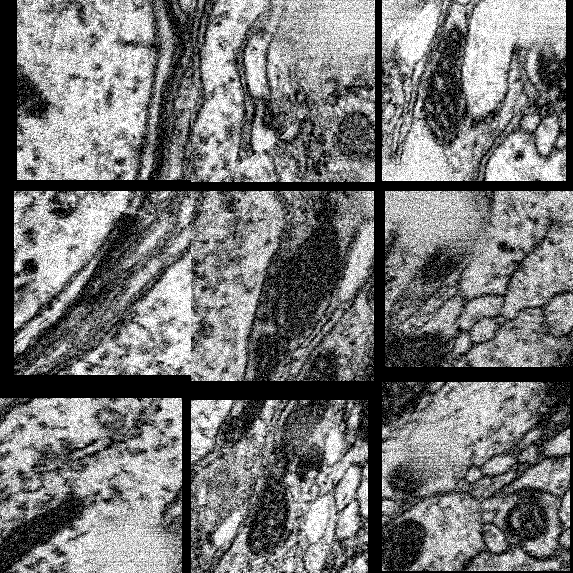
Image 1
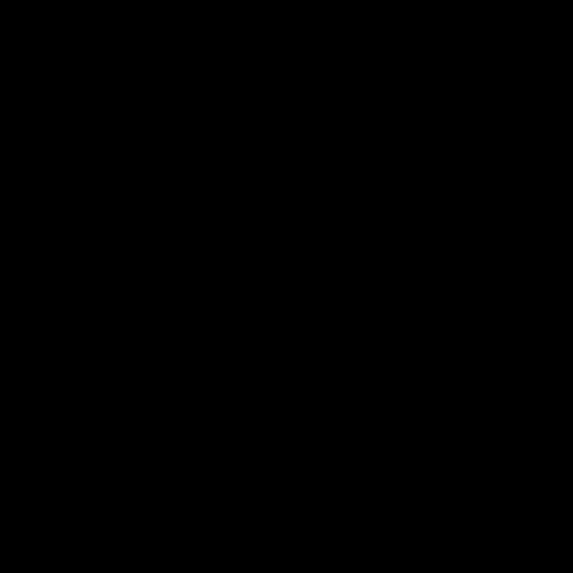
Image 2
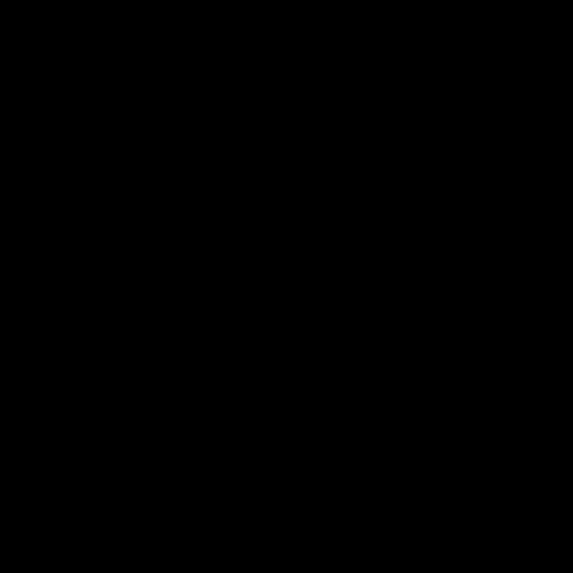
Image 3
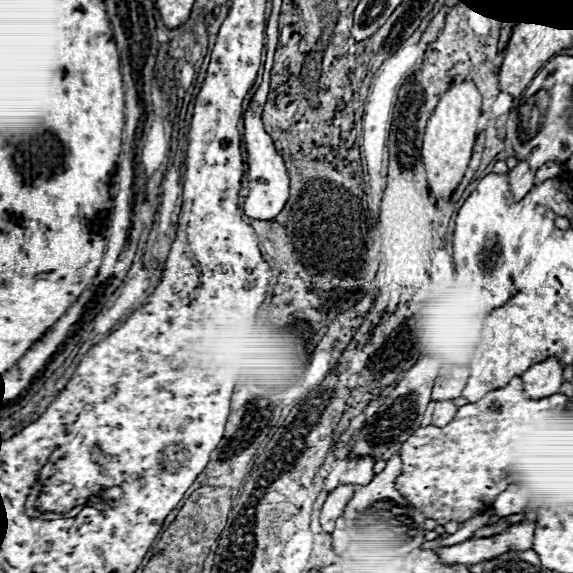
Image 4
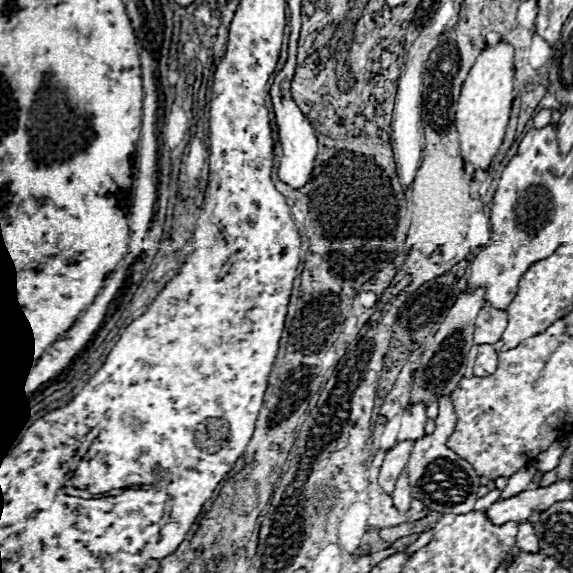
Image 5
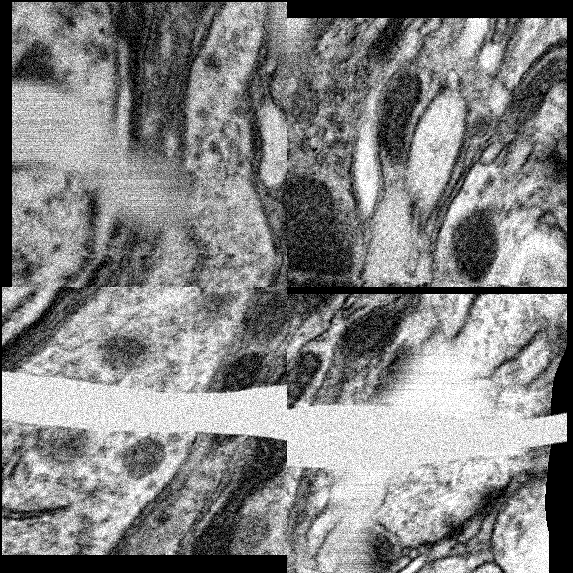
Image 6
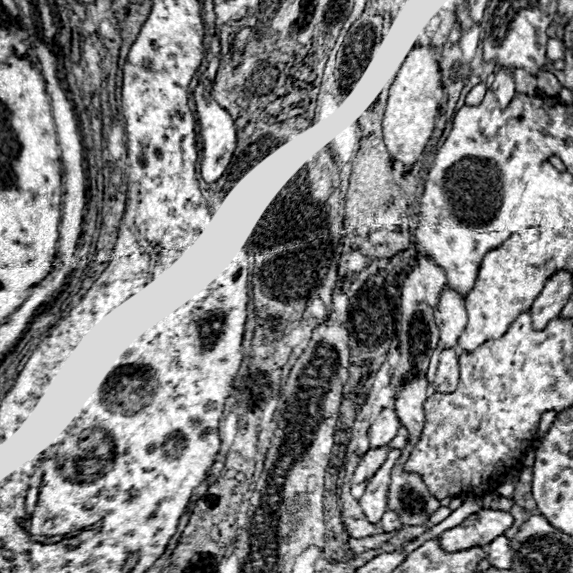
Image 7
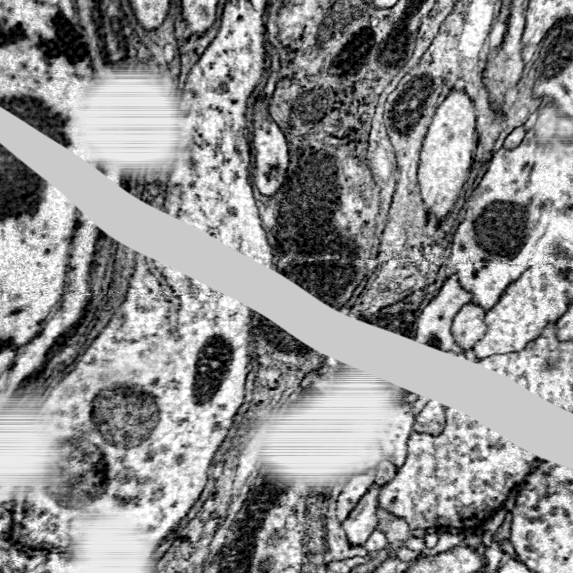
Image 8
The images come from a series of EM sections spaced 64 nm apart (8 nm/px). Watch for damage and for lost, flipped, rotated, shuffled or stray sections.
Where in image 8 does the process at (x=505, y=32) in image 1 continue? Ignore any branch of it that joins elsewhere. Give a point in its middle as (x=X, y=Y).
(x=446, y=160)

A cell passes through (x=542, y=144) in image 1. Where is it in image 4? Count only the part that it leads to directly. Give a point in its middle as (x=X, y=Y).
(x=521, y=178)

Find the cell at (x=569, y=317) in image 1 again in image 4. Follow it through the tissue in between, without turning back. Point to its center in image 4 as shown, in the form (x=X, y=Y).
(x=543, y=381)

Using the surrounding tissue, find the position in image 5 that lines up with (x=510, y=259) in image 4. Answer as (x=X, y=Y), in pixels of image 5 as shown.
(x=554, y=218)

